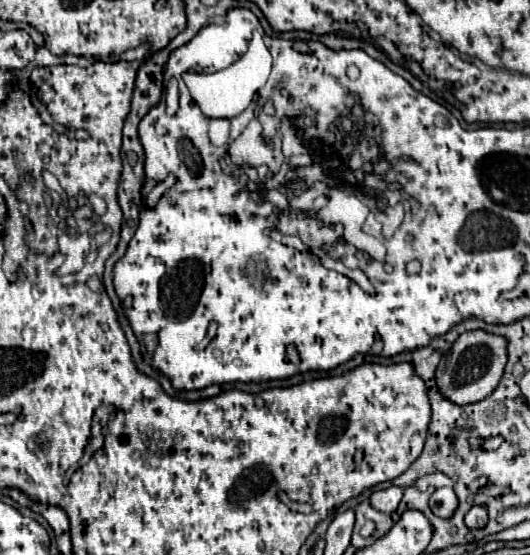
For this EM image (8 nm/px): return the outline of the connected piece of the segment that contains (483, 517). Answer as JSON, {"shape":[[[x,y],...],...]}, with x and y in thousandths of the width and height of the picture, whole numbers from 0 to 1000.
{"shape":[[[892,914],[877,928],[877,946],[885,953],[911,953],[919,946],[919,921],[911,914]]]}

